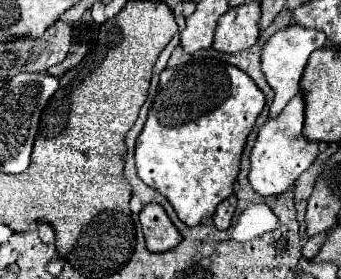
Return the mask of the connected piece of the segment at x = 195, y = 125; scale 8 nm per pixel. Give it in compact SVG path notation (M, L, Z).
M193 59L181 67L165 69L161 73L157 97L143 131L137 137L135 163L139 177L173 205L177 217L193 227L203 219L213 217L217 205L233 195L233 183L239 175L241 153L259 113L265 107L261 89L241 69L219 59Z

